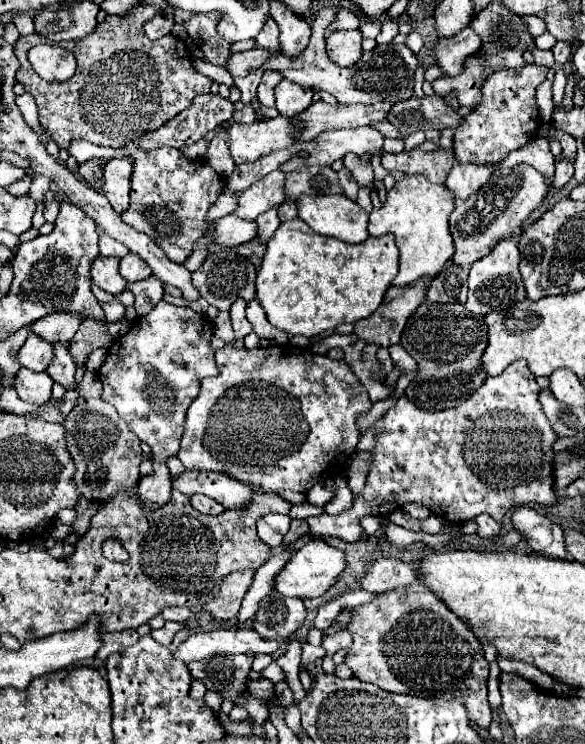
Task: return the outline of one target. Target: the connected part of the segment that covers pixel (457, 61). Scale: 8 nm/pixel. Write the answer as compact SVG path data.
M468 26L450 38L436 38L434 58L442 70L442 76L456 76L462 72L462 64L468 56L480 50L480 36Z

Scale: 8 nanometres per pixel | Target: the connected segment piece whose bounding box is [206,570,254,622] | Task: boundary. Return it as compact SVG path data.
M252 570L232 572L224 578L220 594L212 602L208 602L206 612L210 612L218 622L232 622L238 616L240 602L246 596L248 588L252 586Z

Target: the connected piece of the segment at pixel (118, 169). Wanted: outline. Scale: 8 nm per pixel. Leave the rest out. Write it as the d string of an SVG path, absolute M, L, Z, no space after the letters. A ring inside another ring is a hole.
M130 156L112 158L104 166L104 180L102 180L102 194L108 198L116 212L124 212L128 208L130 196L130 180L132 180L132 160Z

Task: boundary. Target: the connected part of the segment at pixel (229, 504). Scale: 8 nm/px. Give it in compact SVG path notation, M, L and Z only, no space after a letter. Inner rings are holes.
M188 472L172 477L172 488L187 496L206 494L226 508L246 510L254 498L254 490L248 484L238 482L230 476L220 476L218 472Z

